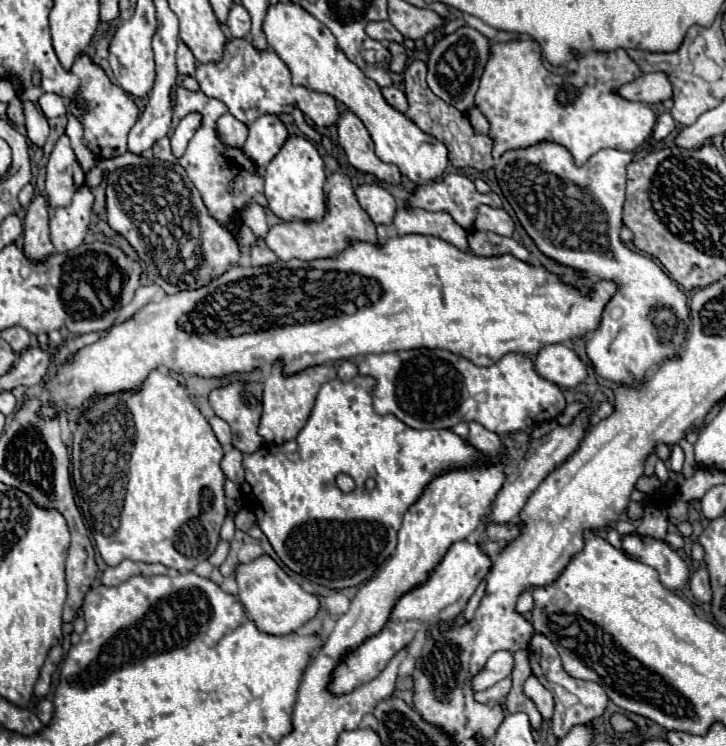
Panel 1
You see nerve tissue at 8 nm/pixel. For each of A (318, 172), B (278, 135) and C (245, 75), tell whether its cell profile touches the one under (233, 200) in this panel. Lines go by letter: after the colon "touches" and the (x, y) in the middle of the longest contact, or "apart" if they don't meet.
A: touches (263, 192)
B: touches (247, 157)
C: touches (215, 98)

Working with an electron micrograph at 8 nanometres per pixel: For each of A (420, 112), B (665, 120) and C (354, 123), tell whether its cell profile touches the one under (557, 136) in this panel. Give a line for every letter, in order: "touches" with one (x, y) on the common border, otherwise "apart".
A: touches (491, 147)
B: touches (653, 127)
C: apart

